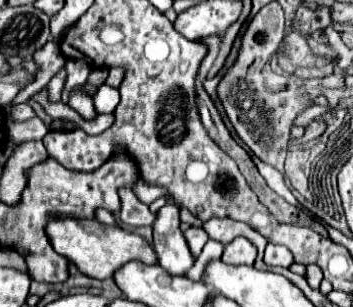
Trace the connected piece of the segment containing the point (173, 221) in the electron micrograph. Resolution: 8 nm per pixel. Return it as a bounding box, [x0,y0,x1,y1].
[153,204,193,276]

